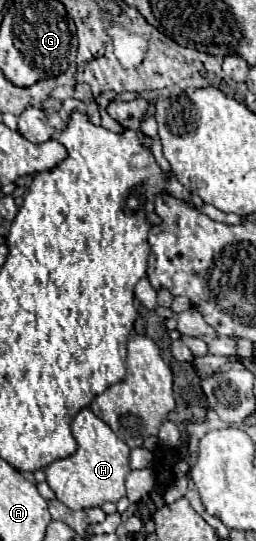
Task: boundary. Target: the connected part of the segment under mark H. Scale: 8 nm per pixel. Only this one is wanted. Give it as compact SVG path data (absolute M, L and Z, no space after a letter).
M82 408L74 416L70 428L72 436L78 442L78 450L72 456L56 460L44 468L48 486L52 488L56 498L70 510L88 510L102 506L104 502L118 502L126 494L124 478L132 470L130 446L120 440L98 416L94 416L90 408Z

